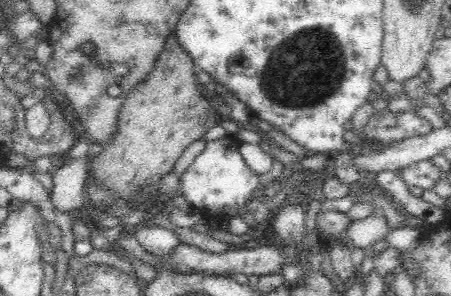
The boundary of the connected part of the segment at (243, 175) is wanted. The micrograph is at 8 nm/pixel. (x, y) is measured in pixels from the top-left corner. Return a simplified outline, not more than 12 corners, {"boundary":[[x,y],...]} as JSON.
{"boundary":[[230,134],[208,140],[179,177],[208,221],[260,184]]}

